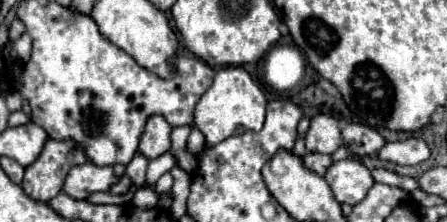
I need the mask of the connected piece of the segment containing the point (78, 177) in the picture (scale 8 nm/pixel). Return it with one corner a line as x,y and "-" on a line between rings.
90,161
84,165
76,165
68,171
62,191
74,199
86,199
96,191
110,191
110,187
118,183
112,167
96,167

